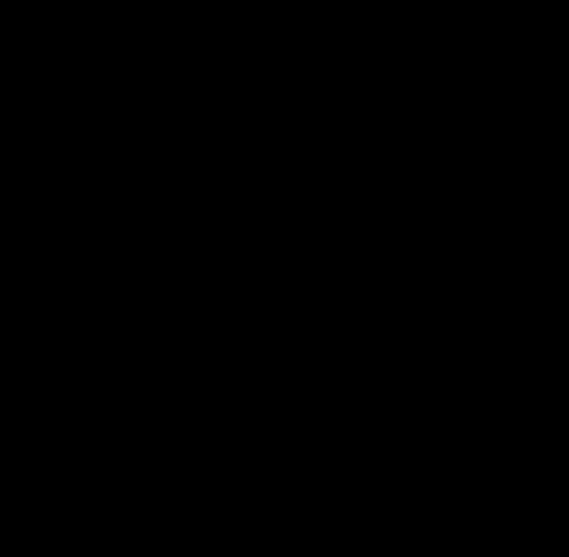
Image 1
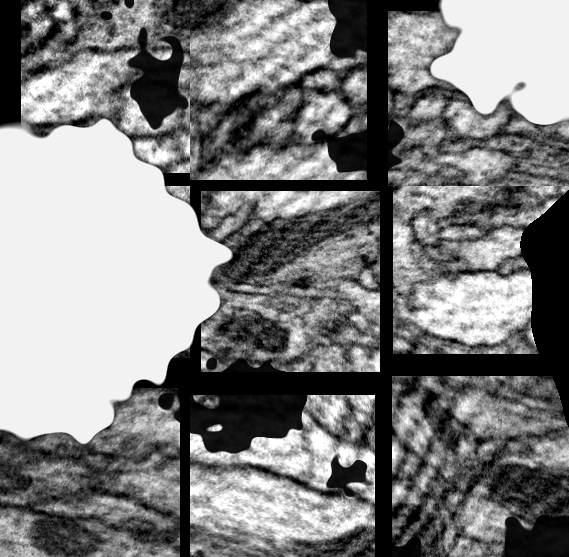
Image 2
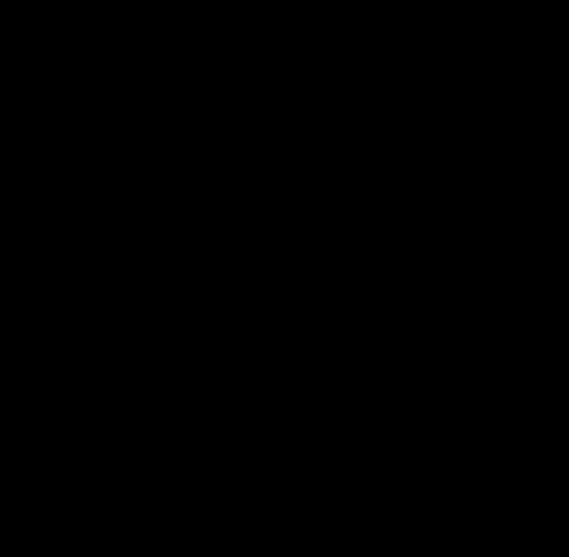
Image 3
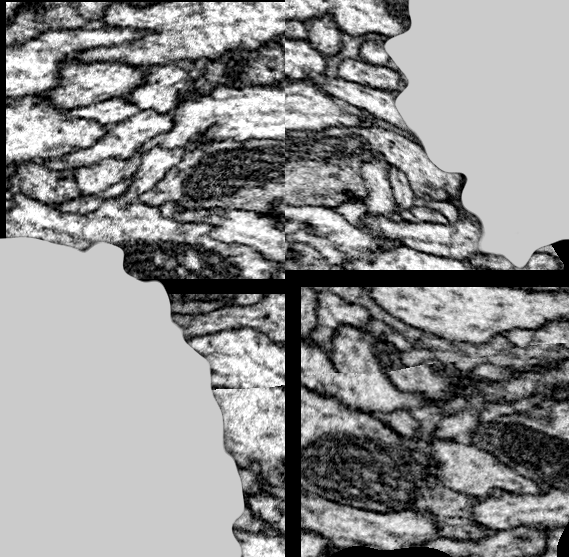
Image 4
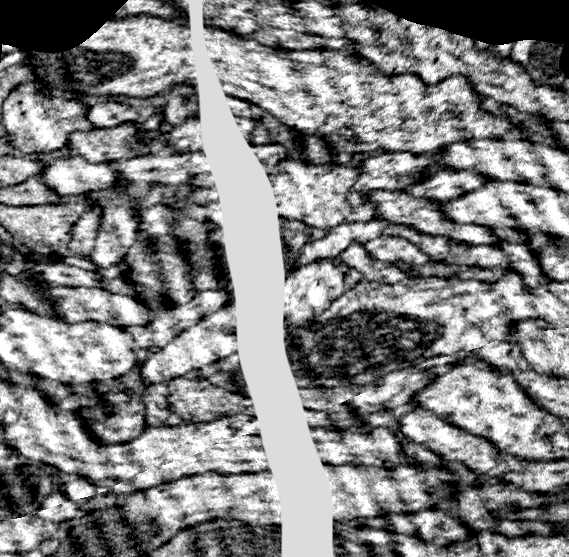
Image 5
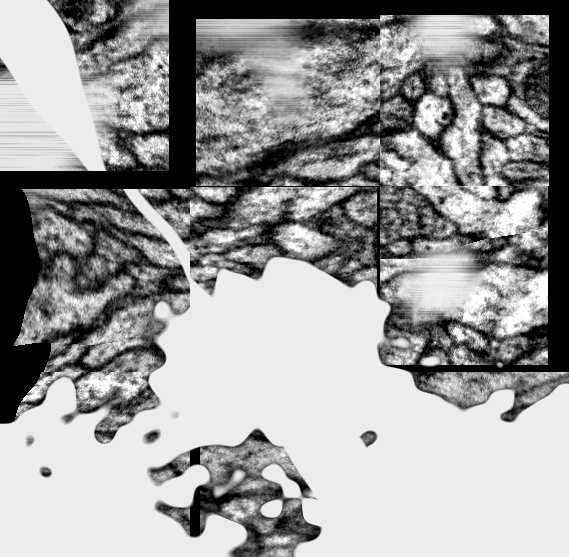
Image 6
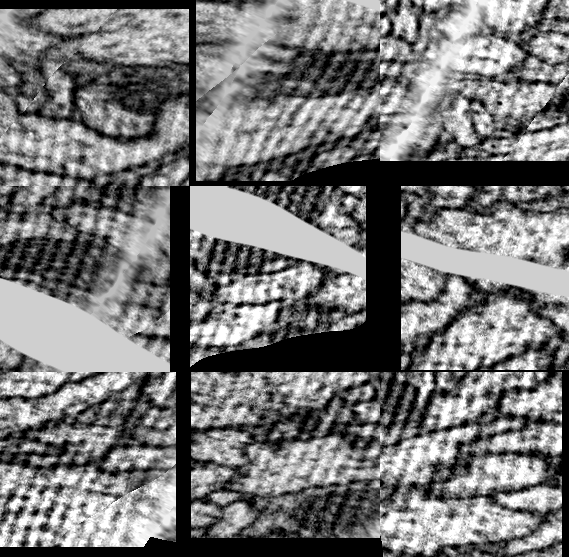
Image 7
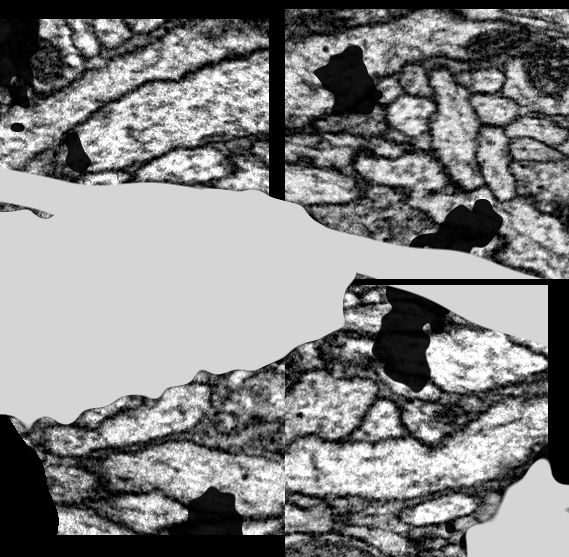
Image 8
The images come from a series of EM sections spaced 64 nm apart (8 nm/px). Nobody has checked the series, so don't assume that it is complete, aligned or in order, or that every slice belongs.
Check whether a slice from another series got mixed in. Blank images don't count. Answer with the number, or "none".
none

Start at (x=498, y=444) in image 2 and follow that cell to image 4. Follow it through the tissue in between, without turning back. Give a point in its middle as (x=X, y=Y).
(x=491, y=412)

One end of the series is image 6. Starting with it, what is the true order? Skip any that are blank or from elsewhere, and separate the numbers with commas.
6, 8, 5, 7, 4, 2

